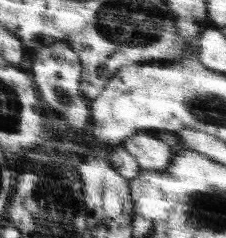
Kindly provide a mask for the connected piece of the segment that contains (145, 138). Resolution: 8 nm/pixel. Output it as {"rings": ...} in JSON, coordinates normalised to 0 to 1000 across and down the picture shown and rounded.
{"rings":[[[668,550],[597,555],[549,584],[544,618],[606,672],[624,710],[721,718],[765,676],[761,622]]]}

